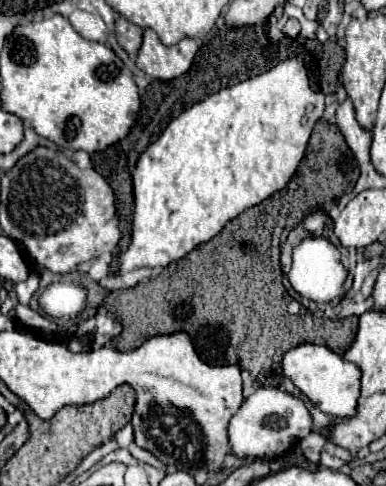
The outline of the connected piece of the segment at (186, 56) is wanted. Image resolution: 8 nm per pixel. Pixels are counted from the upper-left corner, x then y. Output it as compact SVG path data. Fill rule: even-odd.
M144 29L144 43L140 47L136 65L150 77L170 81L184 75L198 51L194 39L182 39L180 43L166 47L152 29Z

